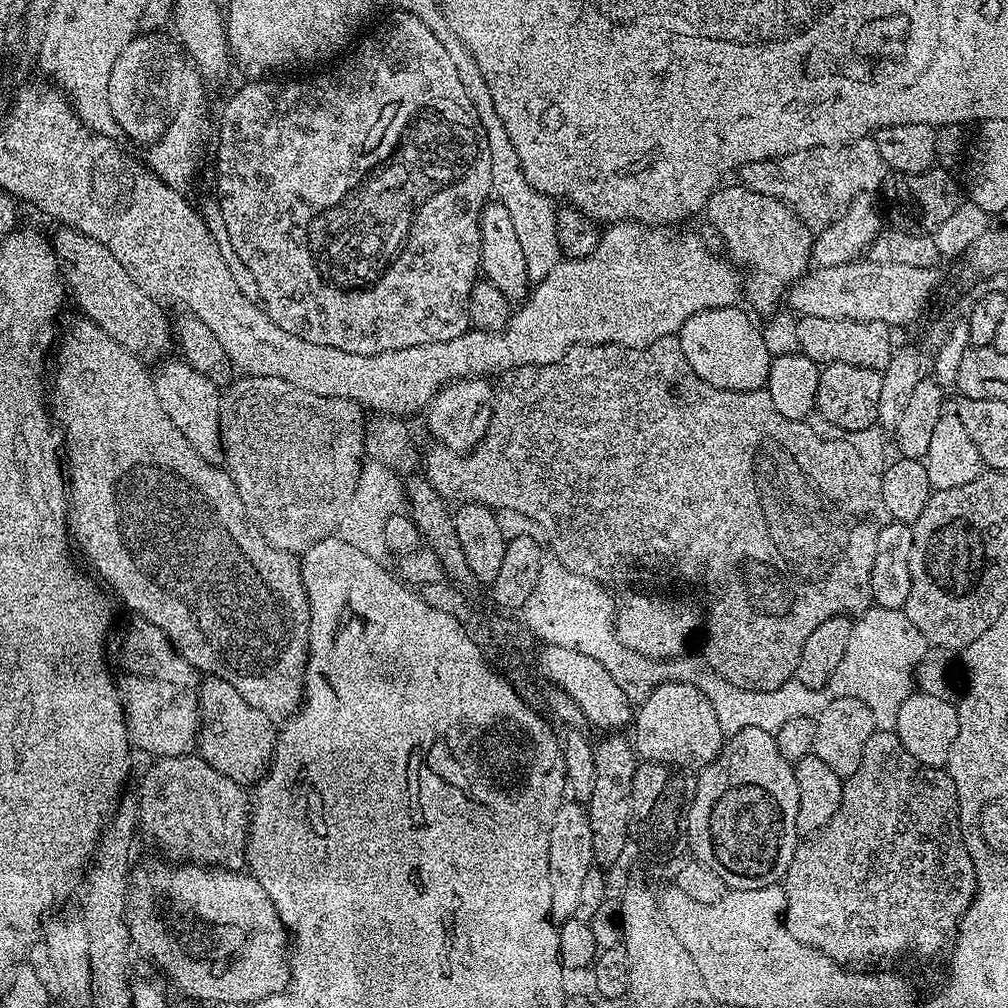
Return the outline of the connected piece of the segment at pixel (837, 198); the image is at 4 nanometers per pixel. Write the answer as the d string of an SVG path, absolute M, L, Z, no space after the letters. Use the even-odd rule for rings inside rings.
M865 138L843 146L807 148L769 160L746 162L738 170L739 176L743 187L782 201L805 226L819 230L834 223L854 197L875 193L886 179L886 169L875 141Z

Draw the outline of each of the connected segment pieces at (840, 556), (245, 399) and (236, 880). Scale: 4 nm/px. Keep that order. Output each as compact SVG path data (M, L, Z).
M679 335L656 340L652 344L647 344L645 348L624 348L620 344L576 344L570 350L566 350L566 354L562 354L562 358L549 364L518 366L514 370L503 373L494 384L490 426L480 443L467 455L443 446L435 446L436 448L430 449L425 456L423 453L422 476L423 479L430 482L430 486L434 486L436 493L445 502L453 502L452 500L456 500L455 502L475 502L484 504L493 510L501 508L516 510L519 514L532 518L534 522L538 522L542 526L542 529L546 530L548 540L546 544L551 555L560 560L574 574L582 574L586 578L596 581L597 584L605 586L613 586L612 584L676 584L679 580L685 580L688 584L701 584L712 595L712 605L708 608L708 616L706 612L708 637L704 640L704 656L708 659L707 667L722 678L726 678L726 682L730 682L734 686L755 692L769 692L795 677L796 667L802 658L802 646L806 646L806 638L810 638L810 634L814 634L814 630L818 630L818 626L822 626L822 622L835 616L852 616L863 613L872 600L872 590L864 588L864 586L872 586L872 584L852 584L854 582L852 580L852 452L854 446L847 439L827 440L826 437L819 436L810 425L811 423L791 420L778 414L778 410L774 410L774 402L770 402L770 394L764 388L735 392L718 386L710 386L705 380L698 378L698 374L694 374L690 362L686 362L686 354L682 354Z
M245 375L240 379L227 385L226 391L220 398L220 446L223 463L226 465L226 471L232 477L234 486L238 490L238 498L242 498L244 511L248 519L259 528L260 533L266 538L266 542L270 542L270 546L274 546L283 552L303 554L308 551L310 546L314 546L318 542L322 542L327 536L333 535L334 516L332 520L332 512L336 514L345 509L356 490L362 461L366 456L366 449L364 447L366 435L366 424L364 428L365 409L354 400L326 398L318 394L310 394L282 378Z
M148 860L131 869L128 885L128 901L124 903L124 920L128 923L128 937L132 940L132 948L140 951L148 960L153 960L166 975L172 979L176 988L181 988L188 996L196 1000L213 1000L216 1004L244 1004L250 1006L256 1000L283 992L288 987L290 973L286 959L286 933L284 923L280 920L278 910L274 910L274 902L270 902L270 894L262 890L256 877L244 870L231 868L213 868L191 862L165 862Z

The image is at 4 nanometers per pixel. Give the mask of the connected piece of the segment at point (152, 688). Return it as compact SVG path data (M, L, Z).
M128 674L125 677L124 681L119 681L118 687L131 743L149 752L152 758L189 755L197 747L200 735L200 706L197 697L191 691L152 680L149 676Z

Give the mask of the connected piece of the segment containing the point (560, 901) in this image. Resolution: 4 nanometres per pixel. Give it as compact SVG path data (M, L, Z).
M580 802L561 804L550 838L550 858L548 859L553 921L571 920L580 912L578 898L582 898L582 882L586 882L586 874L590 874L590 870L594 866L593 850L594 842L587 807Z

